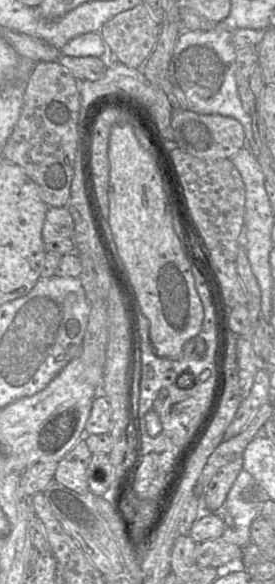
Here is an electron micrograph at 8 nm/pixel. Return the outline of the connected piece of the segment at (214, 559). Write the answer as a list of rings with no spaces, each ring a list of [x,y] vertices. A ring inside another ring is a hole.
[[[222,537],[197,543],[196,562],[203,567],[219,568],[232,560],[240,560],[242,548],[225,541]]]

